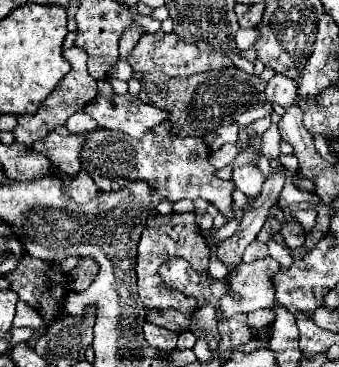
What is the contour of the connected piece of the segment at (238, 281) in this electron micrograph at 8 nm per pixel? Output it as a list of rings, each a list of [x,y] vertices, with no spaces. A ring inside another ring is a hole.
[[[264,257],[252,263],[240,263],[238,269],[228,275],[230,293],[220,299],[216,319],[224,321],[234,313],[250,313],[254,309],[270,305],[274,307],[276,299],[270,277],[278,271],[278,267],[280,265],[272,257]]]

